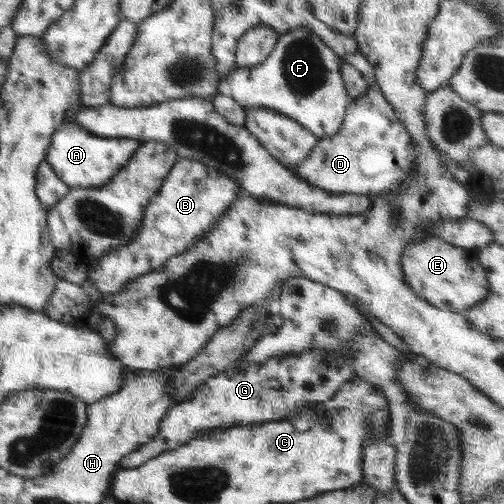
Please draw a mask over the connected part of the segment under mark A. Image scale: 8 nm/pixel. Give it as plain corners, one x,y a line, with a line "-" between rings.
67,121
52,134
52,142
44,161
50,163
56,176
71,187
98,188
108,184
112,176
118,174
124,168
124,164
128,164
128,160
140,144
141,141
133,138
106,139
96,136
80,128
76,122

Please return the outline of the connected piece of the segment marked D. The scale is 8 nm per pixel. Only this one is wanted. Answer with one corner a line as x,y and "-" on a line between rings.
370,84
368,92
350,101
336,134
318,144
304,161
290,167
292,174
310,186
318,186
338,194
386,194
398,192
400,184
408,180
416,166
416,149
412,135
396,117
392,105
386,101
377,86

